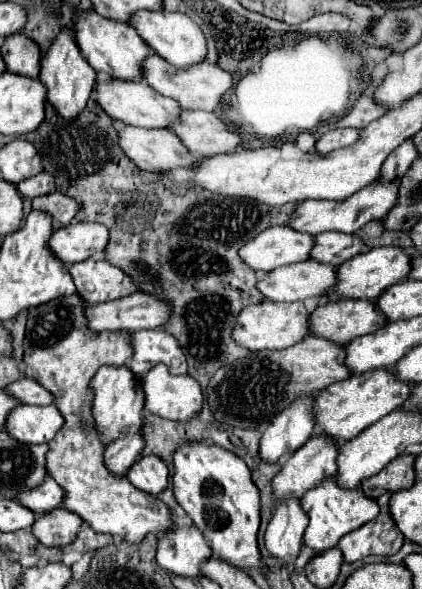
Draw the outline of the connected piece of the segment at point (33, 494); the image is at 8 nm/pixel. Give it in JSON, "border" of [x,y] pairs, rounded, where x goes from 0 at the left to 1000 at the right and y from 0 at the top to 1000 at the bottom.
{"border":[[[114,812],[114,815],[104,815],[100,825],[47,835],[43,849],[52,856],[62,856],[71,866],[81,866],[85,873],[109,873],[109,869],[123,869],[128,862],[147,859],[147,829],[137,829],[133,815]]]}

